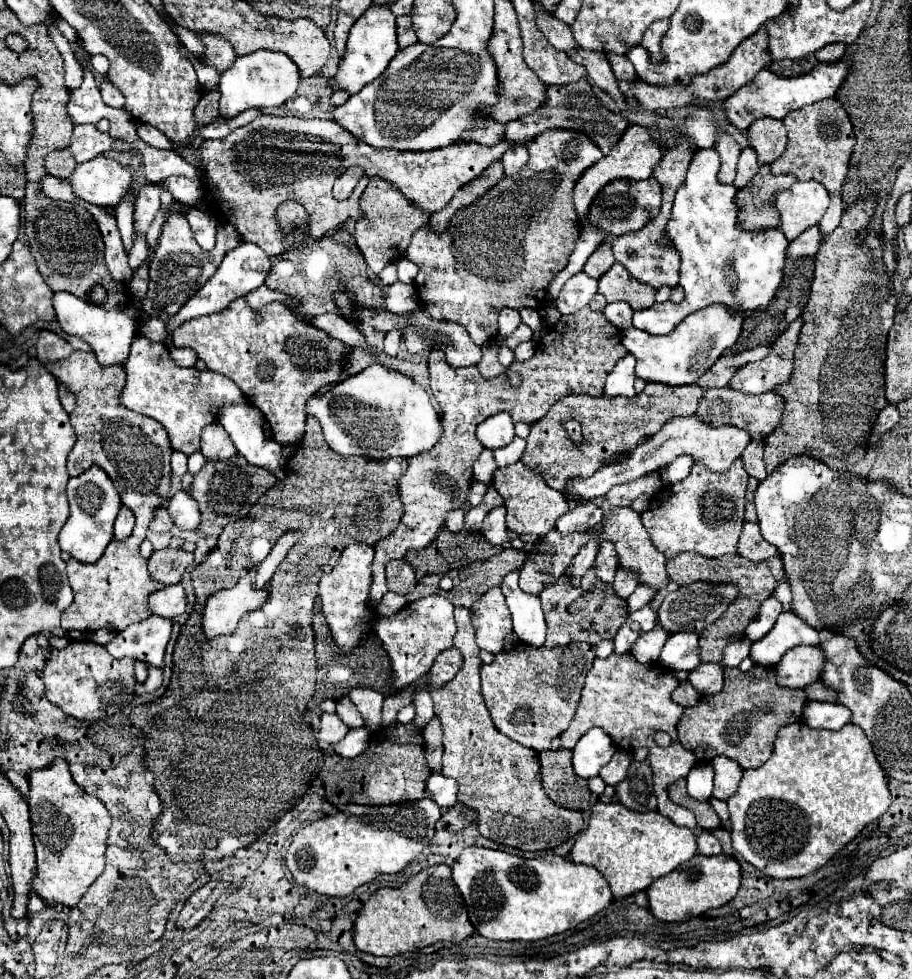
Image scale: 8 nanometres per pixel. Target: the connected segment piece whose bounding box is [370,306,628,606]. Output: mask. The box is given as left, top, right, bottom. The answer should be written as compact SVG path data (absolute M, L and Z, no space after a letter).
M584 306L576 314L562 316L558 324L550 328L550 334L538 342L536 354L532 358L510 364L508 370L522 374L522 384L516 388L508 384L506 372L484 380L476 366L452 368L446 362L442 350L432 350L428 356L430 386L444 412L442 444L408 460L408 470L402 474L398 486L404 514L396 530L374 546L376 556L372 564L374 580L370 588L370 604L376 606L384 592L388 592L384 576L386 562L402 558L410 548L426 548L434 540L436 532L444 526L444 512L466 502L468 488L472 486L472 464L484 450L484 446L476 440L476 426L482 420L498 412L508 412L512 414L514 422L534 424L548 412L554 402L566 394L602 396L606 376L626 354L628 350L622 344L622 330L610 324L602 312L594 312L590 306Z

